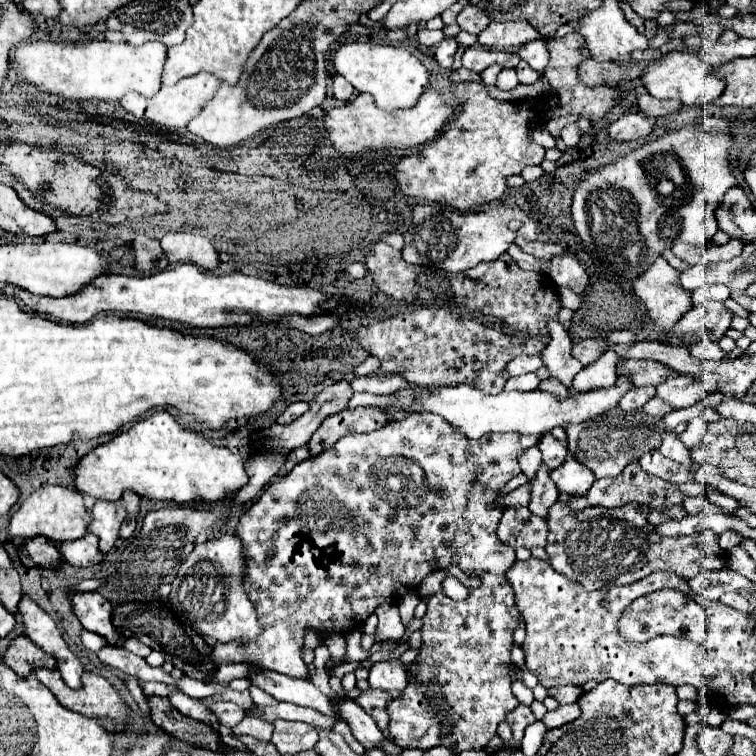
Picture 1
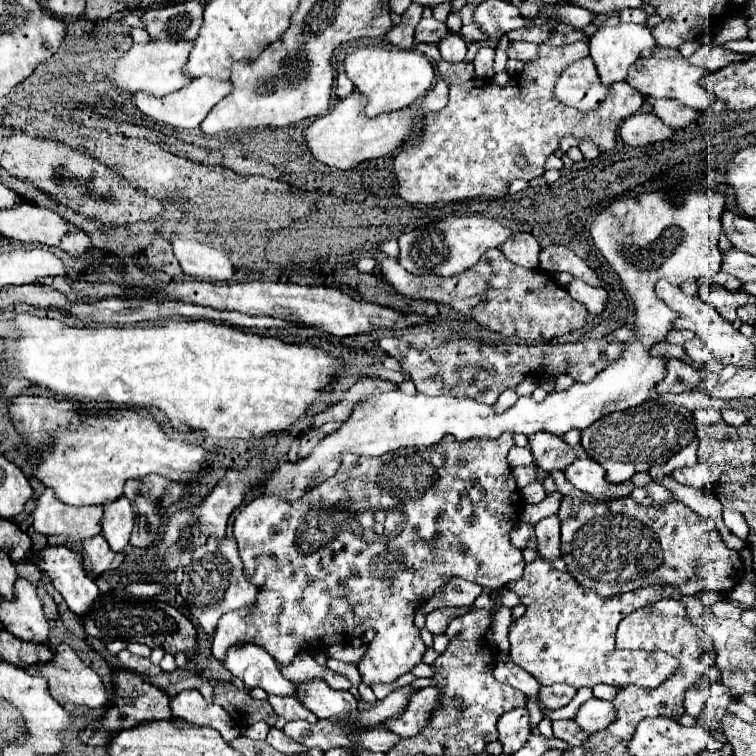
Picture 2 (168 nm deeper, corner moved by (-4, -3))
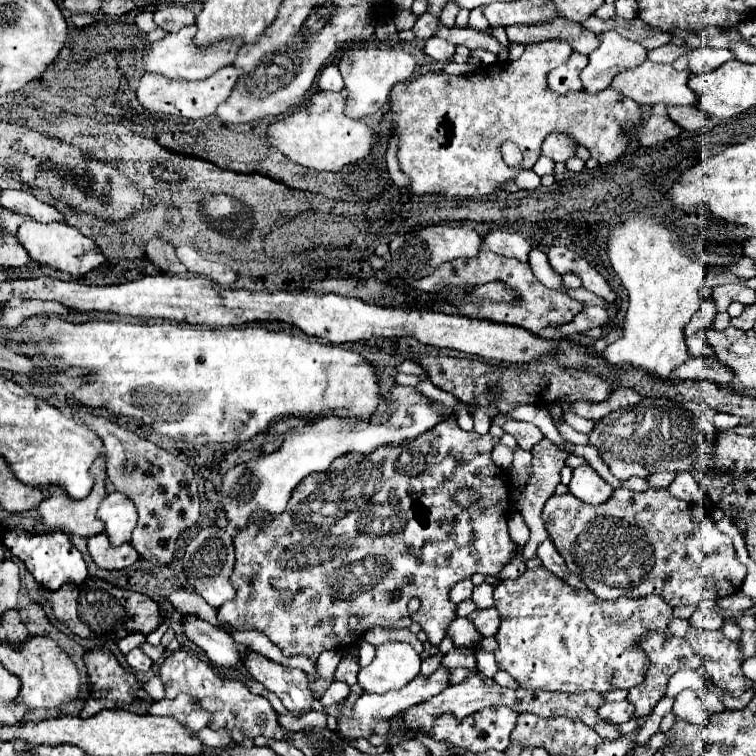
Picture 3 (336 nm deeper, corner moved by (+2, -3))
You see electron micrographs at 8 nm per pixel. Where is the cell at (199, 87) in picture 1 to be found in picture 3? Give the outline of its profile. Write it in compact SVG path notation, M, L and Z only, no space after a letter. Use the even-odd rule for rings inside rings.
M233 65L221 67L219 71L215 71L211 77L207 77L203 81L167 81L165 77L143 75L139 79L137 99L145 109L149 109L153 113L179 115L185 119L203 119L203 117L211 115L215 111L215 107L221 105L229 97L237 77L239 77L239 69L235 69Z

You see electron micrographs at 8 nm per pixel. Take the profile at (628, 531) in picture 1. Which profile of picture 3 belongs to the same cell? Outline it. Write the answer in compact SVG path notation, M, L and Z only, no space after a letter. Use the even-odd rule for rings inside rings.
M619 487L615 489L613 497L601 505L589 505L589 503L583 503L579 501L575 495L571 493L565 493L565 495L553 495L547 503L545 503L545 509L543 509L543 521L545 521L545 527L549 531L549 537L553 539L557 551L561 553L561 557L565 559L567 567L571 573L575 573L583 583L585 587L595 593L599 599L619 599L619 597L645 597L645 595L661 595L667 599L669 605L677 607L677 605L699 605L701 601L705 599L721 599L725 595L731 595L735 591L739 591L741 583L743 583L743 577L745 577L745 567L735 559L735 549L733 549L733 543L731 539L717 531L715 529L715 523L711 519L711 515L707 513L705 507L701 507L699 503L691 505L687 501L681 501L677 497L673 497L667 489L647 489L643 493L635 493L627 487Z

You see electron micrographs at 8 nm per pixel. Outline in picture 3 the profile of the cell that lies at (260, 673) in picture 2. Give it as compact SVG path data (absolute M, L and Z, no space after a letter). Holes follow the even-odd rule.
M193 615L189 617L189 621L183 623L183 627L185 627L185 635L207 653L209 661L215 667L221 667L221 669L243 667L243 651L229 633Z

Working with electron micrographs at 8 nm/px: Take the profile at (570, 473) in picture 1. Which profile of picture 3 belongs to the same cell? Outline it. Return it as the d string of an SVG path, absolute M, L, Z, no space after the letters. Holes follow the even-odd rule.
M585 463L577 469L573 469L573 479L569 483L569 491L585 503L599 505L599 503L605 503L613 495L615 489Z

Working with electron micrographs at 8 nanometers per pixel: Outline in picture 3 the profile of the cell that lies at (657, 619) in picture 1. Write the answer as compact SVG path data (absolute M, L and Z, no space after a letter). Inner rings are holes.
M647 629L647 633L643 633L643 637L639 637L637 647L647 653L647 657L651 659L651 667L649 667L645 683L639 685L639 687L629 689L627 701L635 707L633 717L643 719L653 711L657 701L665 697L665 687L667 687L667 681L669 681L671 675L675 675L681 667L701 667L703 661L701 661L701 655L685 639L673 637L671 633L663 633L663 631L659 633L659 629Z

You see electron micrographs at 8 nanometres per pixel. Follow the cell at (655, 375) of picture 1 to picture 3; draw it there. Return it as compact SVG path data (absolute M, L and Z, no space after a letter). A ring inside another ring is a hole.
M697 357L697 359L689 359L683 365L679 365L671 377L671 381L713 381L717 385L729 385L733 381L731 371L723 369L723 365L719 365L719 361L715 361L715 357Z

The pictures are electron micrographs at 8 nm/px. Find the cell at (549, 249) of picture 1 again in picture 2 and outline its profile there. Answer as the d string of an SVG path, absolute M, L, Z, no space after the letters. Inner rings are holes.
M549 245L539 253L539 267L549 271L549 273L559 273L559 271L567 271L575 277L579 277L581 281L595 285L595 287L603 287L603 281L597 277L597 273L585 263L581 261L571 249L567 249L565 245Z

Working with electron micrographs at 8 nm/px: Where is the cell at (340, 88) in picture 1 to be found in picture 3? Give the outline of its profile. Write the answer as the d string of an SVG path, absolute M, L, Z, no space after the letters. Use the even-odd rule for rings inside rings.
M329 65L321 71L321 77L319 77L319 89L321 91L343 91L343 79L341 79L341 73L337 69L337 65Z

